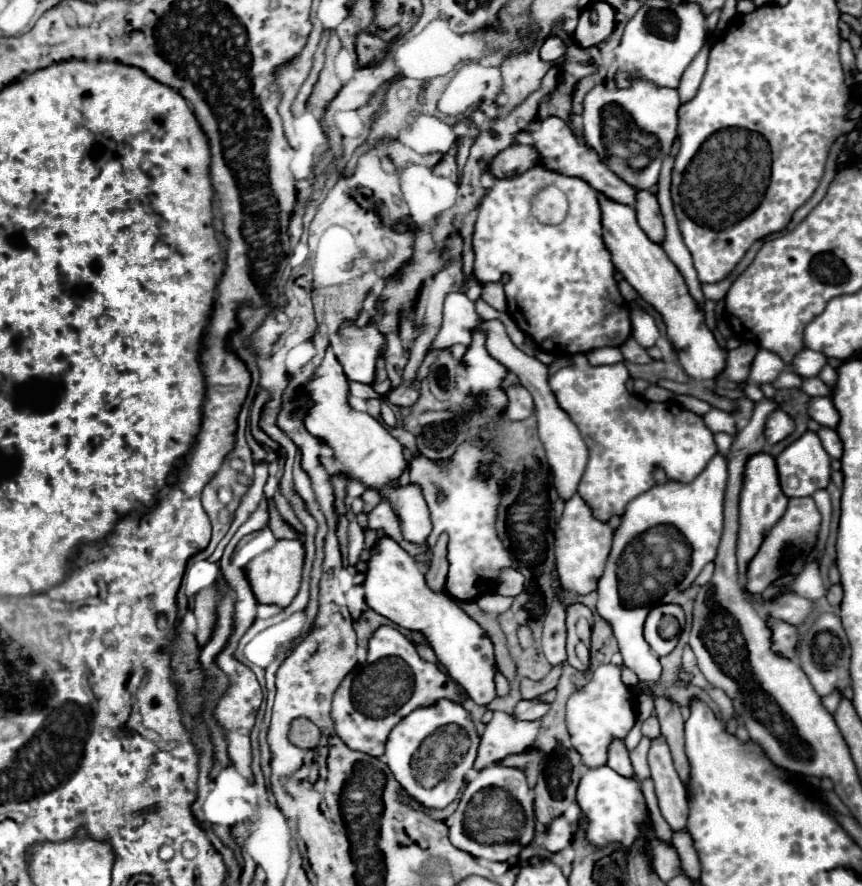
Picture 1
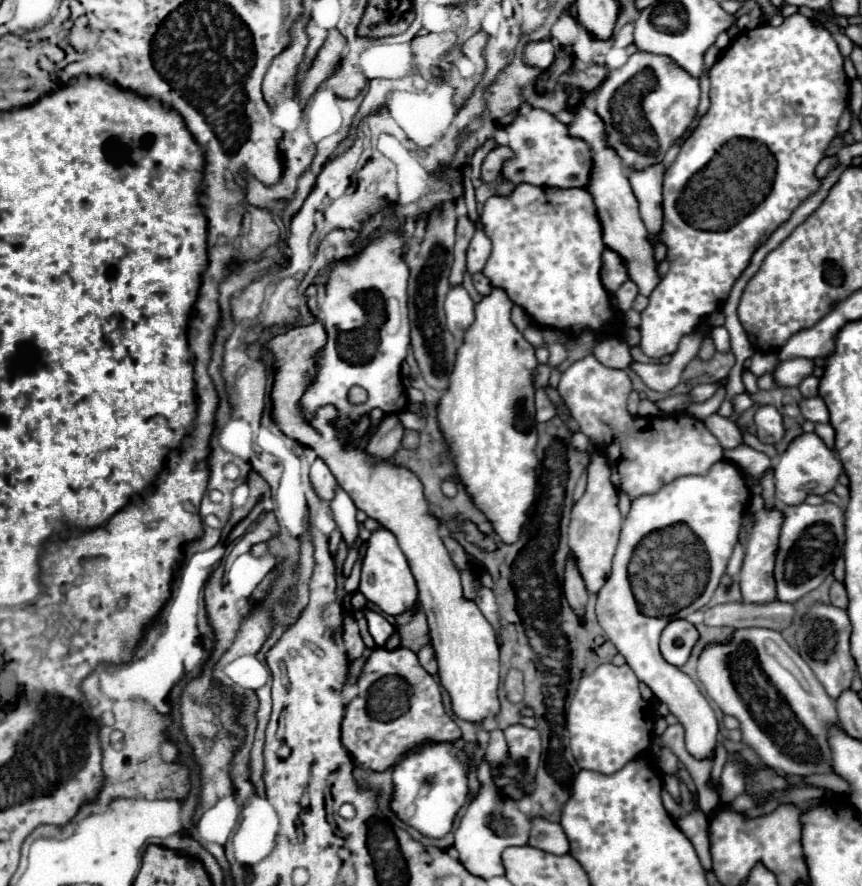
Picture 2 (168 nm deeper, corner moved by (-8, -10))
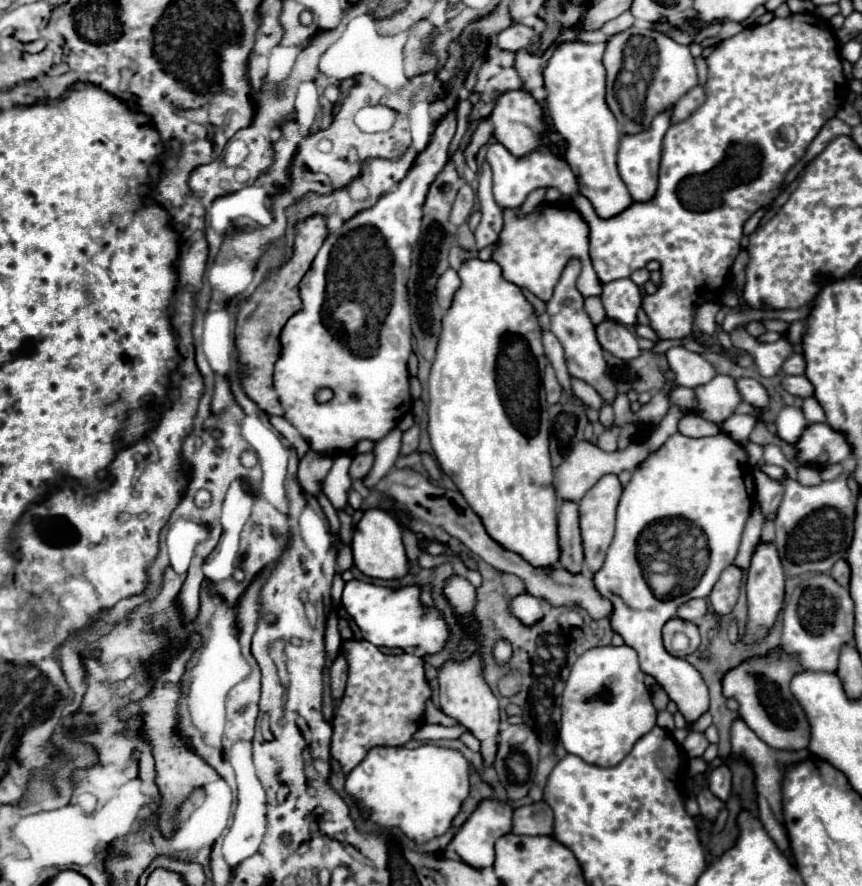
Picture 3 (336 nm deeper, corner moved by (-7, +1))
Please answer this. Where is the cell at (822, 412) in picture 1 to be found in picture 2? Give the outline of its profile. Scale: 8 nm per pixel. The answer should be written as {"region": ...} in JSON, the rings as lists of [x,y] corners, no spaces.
{"region":[[[816,396],[816,398],[804,398],[800,402],[800,410],[802,410],[804,418],[810,420],[810,422],[814,422],[814,424],[818,424],[818,422],[828,424],[830,422],[830,412],[828,412],[828,408],[826,408],[826,404],[824,404],[824,400],[820,396]]]}

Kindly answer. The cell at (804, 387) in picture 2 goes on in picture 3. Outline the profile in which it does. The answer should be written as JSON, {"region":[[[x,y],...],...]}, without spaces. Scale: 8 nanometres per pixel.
{"region":[[[791,353],[785,359],[785,363],[781,367],[781,373],[785,373],[785,375],[803,375],[805,373],[805,361],[803,361],[803,357],[799,353]]]}

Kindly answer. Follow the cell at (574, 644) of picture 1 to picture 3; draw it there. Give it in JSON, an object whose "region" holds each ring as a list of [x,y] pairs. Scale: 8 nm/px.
{"region":[[[559,501],[557,521],[559,521],[559,541],[561,541],[561,565],[571,573],[579,573],[583,563],[583,545],[577,525],[577,503]]]}

